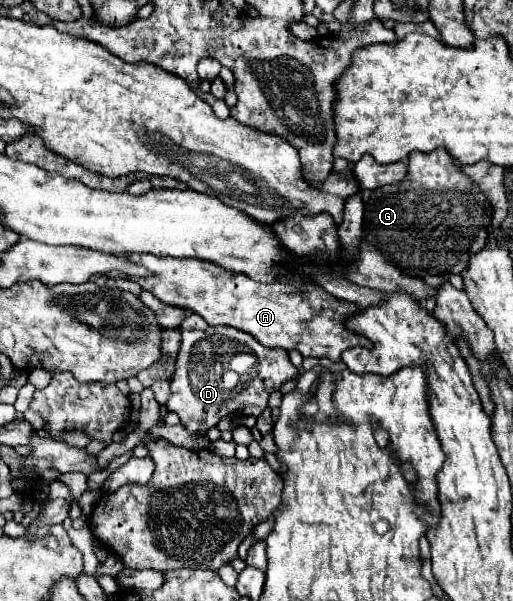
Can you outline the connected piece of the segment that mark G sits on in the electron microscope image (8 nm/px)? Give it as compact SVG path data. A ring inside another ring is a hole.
M436 149L432 153L412 153L408 157L406 179L396 185L386 185L372 191L364 211L364 239L374 245L396 269L420 279L428 279L434 275L448 279L454 273L462 275L470 257L478 253L478 249L484 249L486 241L490 239L490 229L490 201L476 187L476 183L462 173L462 169L444 149Z

